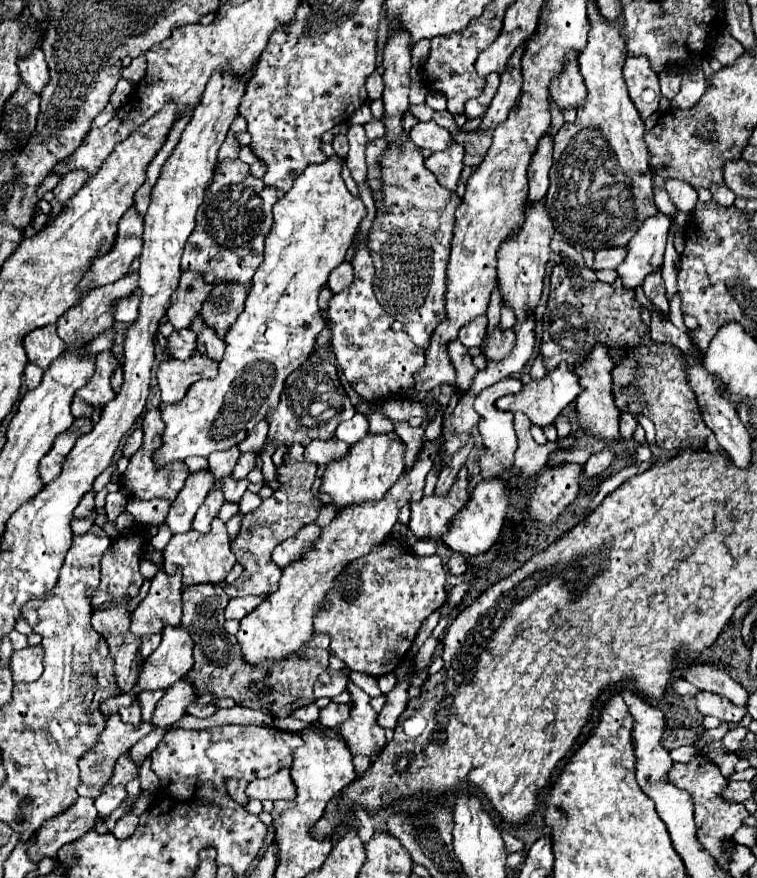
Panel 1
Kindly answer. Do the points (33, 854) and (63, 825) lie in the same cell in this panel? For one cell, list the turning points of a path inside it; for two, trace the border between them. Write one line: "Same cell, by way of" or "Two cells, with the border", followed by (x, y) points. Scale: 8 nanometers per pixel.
Same cell, by way of (51, 829)

